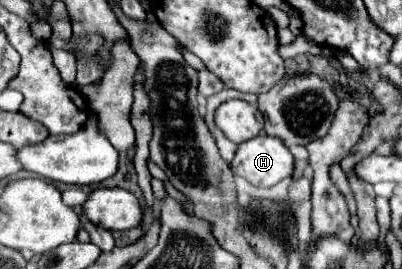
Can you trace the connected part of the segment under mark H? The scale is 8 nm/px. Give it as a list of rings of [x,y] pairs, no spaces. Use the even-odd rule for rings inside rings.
[[[257,136],[239,144],[231,170],[253,186],[275,186],[293,176],[293,154],[275,136]]]

